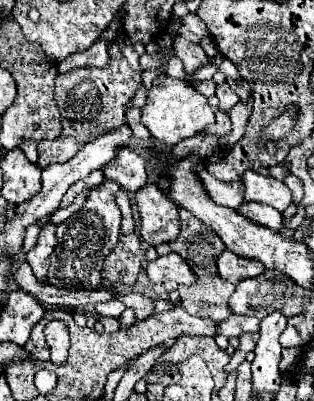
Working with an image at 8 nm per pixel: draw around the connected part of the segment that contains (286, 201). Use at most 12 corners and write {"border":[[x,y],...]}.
{"border":[[253,170],[241,176],[245,202],[279,212],[291,204],[289,188]]}

